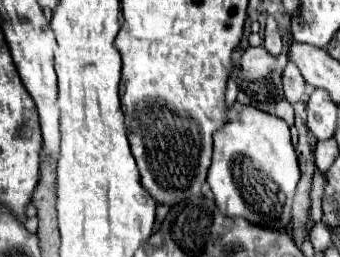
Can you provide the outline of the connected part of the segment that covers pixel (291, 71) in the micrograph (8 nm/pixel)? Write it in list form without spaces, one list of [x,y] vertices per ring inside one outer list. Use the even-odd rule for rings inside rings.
[[[289,62],[283,70],[283,92],[285,92],[285,100],[289,104],[295,102],[307,102],[307,94],[305,94],[305,78],[299,74],[299,68]]]

